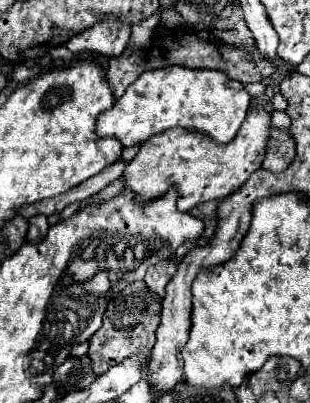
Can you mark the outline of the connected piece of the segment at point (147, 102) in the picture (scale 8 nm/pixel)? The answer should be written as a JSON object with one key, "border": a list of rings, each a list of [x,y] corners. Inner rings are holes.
{"border":[[[167,66],[143,72],[115,102],[113,108],[99,114],[97,134],[115,136],[127,148],[143,144],[153,134],[165,132],[173,126],[199,130],[215,142],[231,142],[241,128],[251,106],[251,94],[237,80],[227,78],[221,70],[193,70],[183,66]]]}

